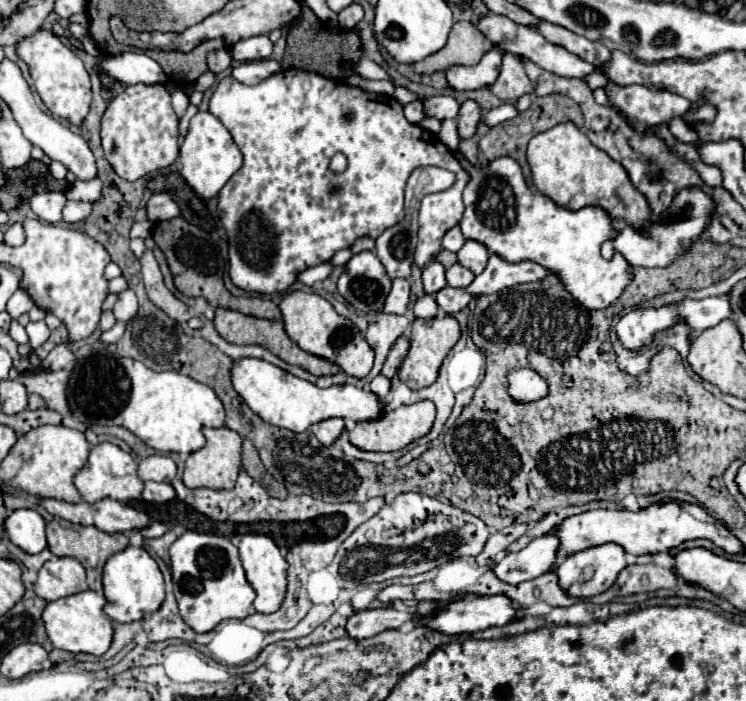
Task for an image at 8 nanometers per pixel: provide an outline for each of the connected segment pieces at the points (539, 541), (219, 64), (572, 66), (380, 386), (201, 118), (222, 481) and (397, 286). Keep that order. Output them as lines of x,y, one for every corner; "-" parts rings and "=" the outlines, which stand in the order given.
543,535
533,539
521,551
513,551
501,561
497,561
493,571
505,583
517,585
521,581
549,573
557,563
557,557
559,557
559,537
=
215,49
215,51
211,51
209,57
207,57
207,65
209,65
209,71
223,73
231,65
229,51
227,49
=
487,13
479,25
481,33
495,45
501,45
503,51
507,53
513,53
517,57
523,57
523,59
529,59
533,63
537,63
539,67
551,71
551,73
557,73
561,77
575,77
575,79
585,79
587,75
595,73
597,67
581,57
577,57
575,53
569,53
565,47
561,45
553,45
549,43
545,37
541,37
533,27
525,27
525,25
517,25
513,21
509,21
509,17
503,17
503,15
495,15
495,13
=
377,375
377,377
369,383
369,389
371,389
373,393
377,393
379,399
385,399
387,393
389,393
389,389
391,389
391,379
387,379
385,375
=
199,111
191,119
191,129
187,137
181,143
181,175
183,179
195,189
195,193
201,199
215,197
221,187
231,179
231,175
241,167
241,151
235,145
231,133
225,129
225,125
213,117
209,111
=
227,427
221,429
203,429
207,443
193,451
185,461
183,471
183,483
191,489
195,487
209,487
209,489
233,489
235,479
239,475
241,467
241,435
237,431
231,431
=
393,279
393,287
385,299
383,311
385,313
405,313
409,303
409,281
407,279

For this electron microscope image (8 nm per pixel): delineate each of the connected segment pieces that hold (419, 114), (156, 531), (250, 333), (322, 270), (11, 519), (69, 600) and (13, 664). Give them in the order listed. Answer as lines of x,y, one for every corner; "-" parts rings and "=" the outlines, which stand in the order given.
413,101
413,103
407,103
405,105
405,117
409,123
419,123
425,115
423,115
423,105
419,101
=
153,521
149,527
145,527
145,529
141,529
139,533
143,535
143,537
161,537
163,533
167,533
169,531
169,527
165,525
165,523
159,523
159,521
=
217,307
215,311
215,329
217,333
227,339
229,343
235,343
235,345
261,345
265,349
269,349
271,353
275,353
277,357
281,357
283,361
291,363
291,365
297,365
297,367
303,367
305,371
313,373
313,375
335,375
339,373
341,369
331,363
331,361
325,361
317,355
311,355
307,351
303,351
299,345
295,345
287,333
285,333
285,327
281,321
269,321
269,319
259,319
259,317
249,317
249,315
243,315
239,311
231,311
231,309
225,309
225,307
=
321,263
321,265
315,265
315,267
309,267
305,271
299,273
299,281
305,283
305,285
313,285
317,281
325,281
331,273
333,265
331,263
=
17,509
5,519
7,537
21,547
25,553
35,555
41,549
47,549
45,539
45,521
33,509
=
83,591
75,593
57,601
51,601
43,609
43,623
47,637
57,649
71,651
71,653
91,653
91,655
103,655
113,639
113,629
111,629
111,619
103,611
105,607
105,597
95,593
95,591
=
25,643
11,649
1,663
1,675
7,679
21,679
33,671
43,669
47,651
37,643

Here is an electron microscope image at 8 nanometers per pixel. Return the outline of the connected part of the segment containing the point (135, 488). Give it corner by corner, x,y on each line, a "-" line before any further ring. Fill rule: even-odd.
99,443
91,449
87,465
75,475
73,479
77,491
81,493
83,501
87,503
97,503
105,497
115,499
115,501
135,501
143,493
143,481
137,475
137,463
133,457
125,451
121,451
113,443

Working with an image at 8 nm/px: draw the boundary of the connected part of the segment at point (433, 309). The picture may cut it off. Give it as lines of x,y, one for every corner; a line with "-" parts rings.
423,295
421,299
415,301
413,315
417,319
433,319
437,313
439,313
439,307
437,307
437,301
433,295

